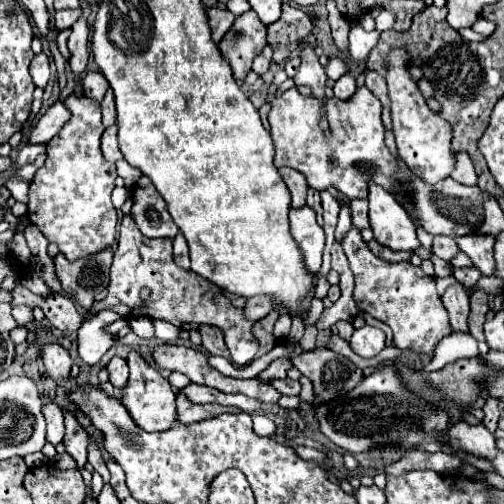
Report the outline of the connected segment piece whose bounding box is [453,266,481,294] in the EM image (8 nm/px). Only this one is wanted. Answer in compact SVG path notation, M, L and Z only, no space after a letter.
M471 266L471 268L455 268L453 276L457 278L457 282L463 284L463 288L467 290L467 294L471 294L481 274L479 274L479 270L475 266Z

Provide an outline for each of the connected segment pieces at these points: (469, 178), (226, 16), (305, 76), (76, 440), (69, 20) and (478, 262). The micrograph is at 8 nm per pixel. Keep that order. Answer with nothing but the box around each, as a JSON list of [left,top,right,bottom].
[[451,152,477,186],[207,8,235,44],[295,46,327,98],[65,412,89,468],[55,10,81,30],[455,234,495,276]]

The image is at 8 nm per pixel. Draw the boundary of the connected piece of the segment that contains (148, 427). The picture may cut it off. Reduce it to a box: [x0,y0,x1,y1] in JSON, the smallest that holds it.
[121,352,177,432]

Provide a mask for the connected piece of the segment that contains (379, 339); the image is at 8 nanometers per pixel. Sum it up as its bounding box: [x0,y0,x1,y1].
[349,324,385,358]

